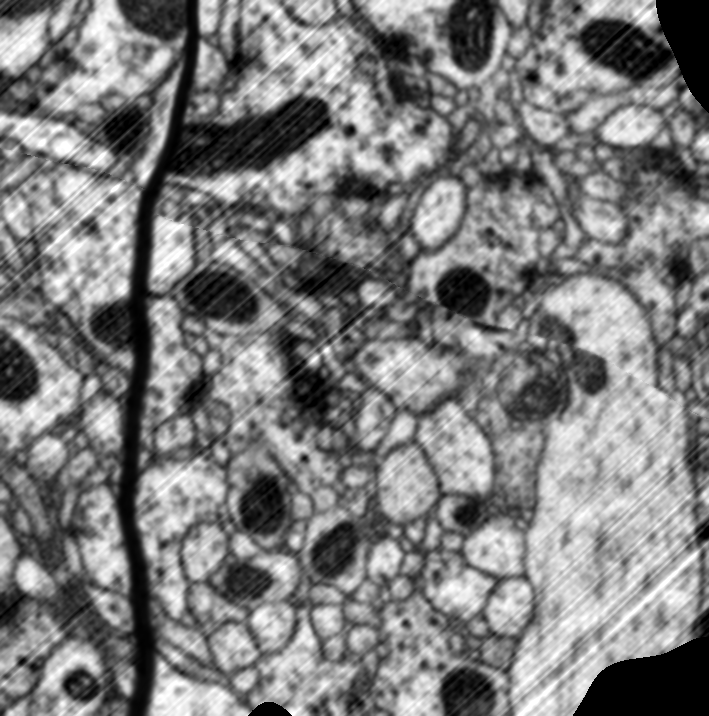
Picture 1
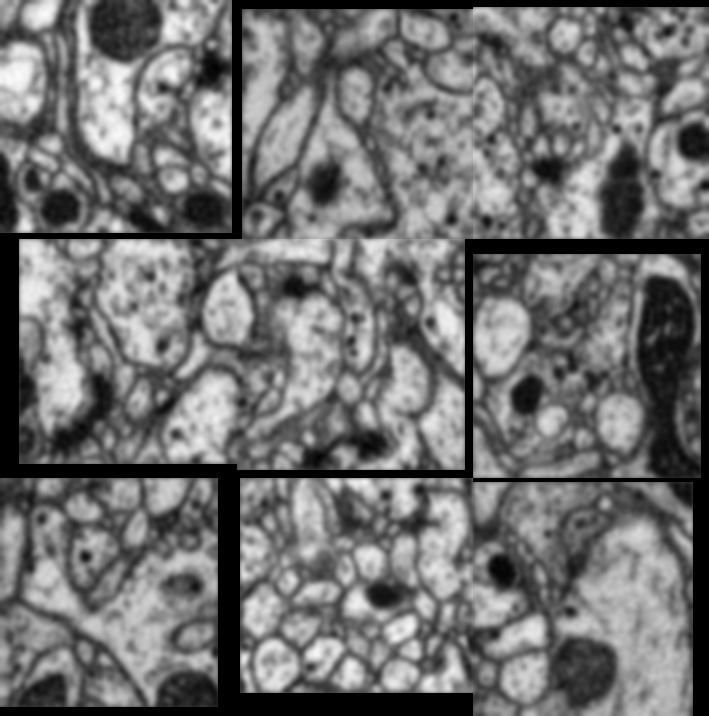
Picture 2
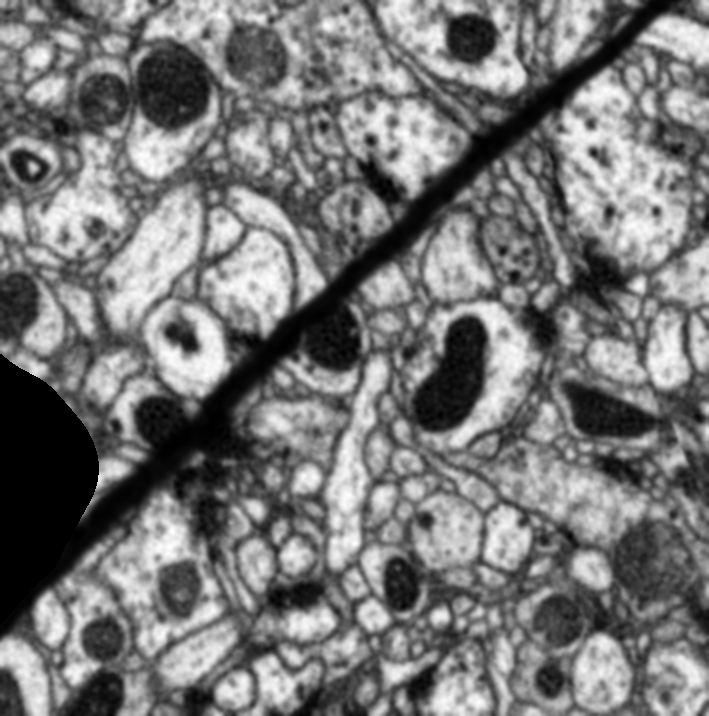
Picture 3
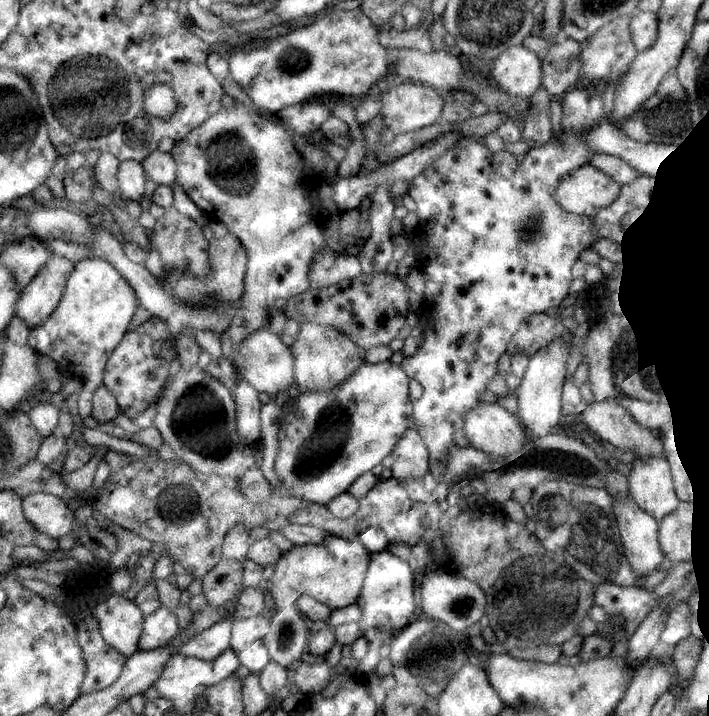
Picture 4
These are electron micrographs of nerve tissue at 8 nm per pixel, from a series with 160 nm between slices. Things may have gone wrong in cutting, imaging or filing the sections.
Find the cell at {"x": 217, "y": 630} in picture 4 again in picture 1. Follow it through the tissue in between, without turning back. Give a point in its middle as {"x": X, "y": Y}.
{"x": 273, "y": 625}

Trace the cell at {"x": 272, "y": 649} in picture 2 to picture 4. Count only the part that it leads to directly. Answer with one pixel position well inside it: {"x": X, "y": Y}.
{"x": 160, "y": 628}

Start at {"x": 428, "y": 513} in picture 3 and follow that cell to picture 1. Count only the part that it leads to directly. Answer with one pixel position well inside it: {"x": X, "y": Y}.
{"x": 408, "y": 486}

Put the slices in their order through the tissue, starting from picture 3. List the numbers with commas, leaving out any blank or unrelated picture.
3, 4, 2, 1

